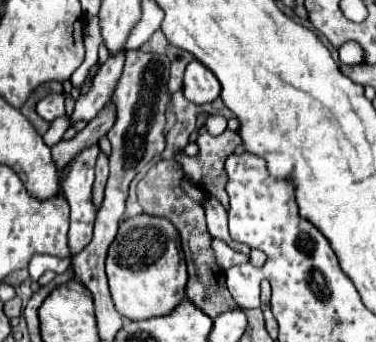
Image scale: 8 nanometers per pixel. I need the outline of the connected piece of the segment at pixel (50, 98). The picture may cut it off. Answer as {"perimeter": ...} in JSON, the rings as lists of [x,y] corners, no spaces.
{"perimeter":[[[48,94],[36,104],[36,112],[40,118],[52,122],[64,114],[64,96],[62,94]]]}

